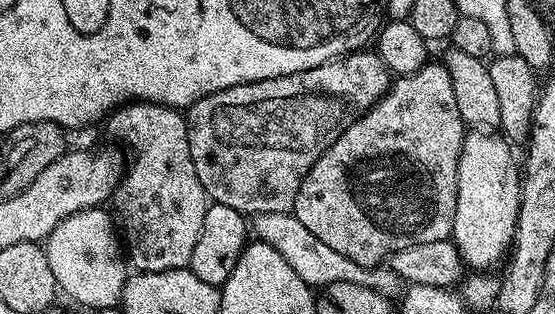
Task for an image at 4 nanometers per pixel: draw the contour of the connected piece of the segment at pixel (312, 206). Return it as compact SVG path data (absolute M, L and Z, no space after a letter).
M428 61L427 65L422 66L417 72L396 77L387 93L358 118L348 122L343 127L343 131L336 136L335 143L317 159L313 168L309 168L309 172L301 180L301 188L297 192L293 211L295 218L301 220L301 224L305 224L305 228L309 228L309 232L313 232L313 236L317 236L317 240L329 244L329 248L341 252L341 256L349 256L349 260L353 260L353 264L362 266L378 267L380 264L386 263L393 252L397 252L401 248L409 248L409 244L433 244L433 240L450 239L453 216L457 212L457 168L463 151L464 133L465 127L461 120L461 112L457 112L457 100L453 93L453 80L442 61Z

